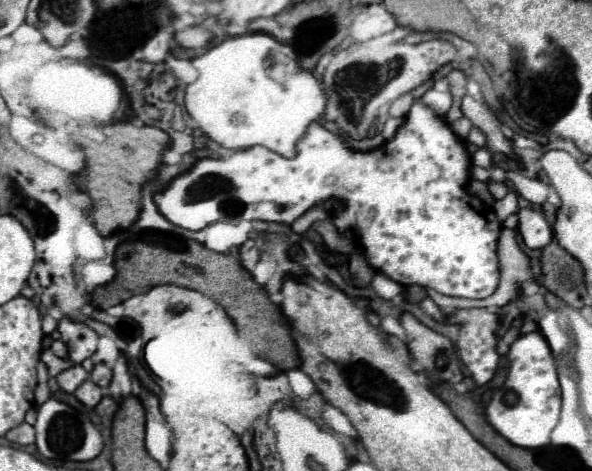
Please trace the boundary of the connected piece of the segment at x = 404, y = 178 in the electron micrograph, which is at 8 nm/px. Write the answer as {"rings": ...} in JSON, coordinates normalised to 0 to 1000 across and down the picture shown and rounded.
{"rings":[[[699,219],[693,240],[686,244],[686,261],[672,274],[669,291],[662,299],[655,299],[652,308],[645,308],[642,316],[635,321],[622,321],[622,325],[608,325],[608,321],[595,321],[588,316],[588,308],[564,282],[551,278],[544,265],[537,261],[527,261],[520,270],[520,278],[503,295],[500,304],[500,329],[493,338],[483,338],[443,308],[432,308],[432,312],[422,312],[422,316],[409,316],[409,321],[399,321],[392,325],[389,333],[382,338],[358,338],[358,333],[345,333],[345,338],[334,338],[314,367],[294,376],[280,401],[274,401],[270,410],[260,414],[260,431],[267,439],[267,448],[294,478],[307,482],[307,486],[321,486],[321,490],[338,490],[345,486],[348,478],[355,473],[365,473],[365,469],[378,469],[378,473],[402,473],[409,465],[439,465],[439,469],[476,469],[476,473],[497,473],[510,452],[517,452],[524,439],[557,423],[557,418],[568,418],[581,431],[578,448],[564,461],[564,473],[574,490],[584,490],[584,486],[595,486],[605,495],[605,507],[611,507],[611,520],[618,529],[618,550],[628,567],[642,571],[649,584],[655,584],[659,592],[666,592],[669,601],[676,605],[713,605],[713,609],[726,609],[726,614],[736,614],[750,626],[764,626],[764,631],[794,631],[794,635],[804,635],[807,626],[831,626],[841,609],[841,546],[838,546],[838,512],[841,512],[841,495],[845,495],[845,478],[838,469],[828,469],[818,452],[818,435],[811,423],[784,410],[787,401],[787,389],[794,380],[794,333],[784,316],[784,304],[764,282],[764,274],[753,265],[753,257],[747,248],[740,248],[730,231],[723,231],[720,223],[713,219]]]}

